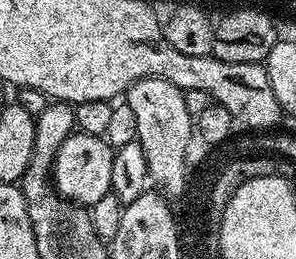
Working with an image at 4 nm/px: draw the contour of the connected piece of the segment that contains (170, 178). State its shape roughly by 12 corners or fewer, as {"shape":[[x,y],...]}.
{"shape":[[139,79],[123,99],[149,183],[187,191],[195,119],[171,81]]}

